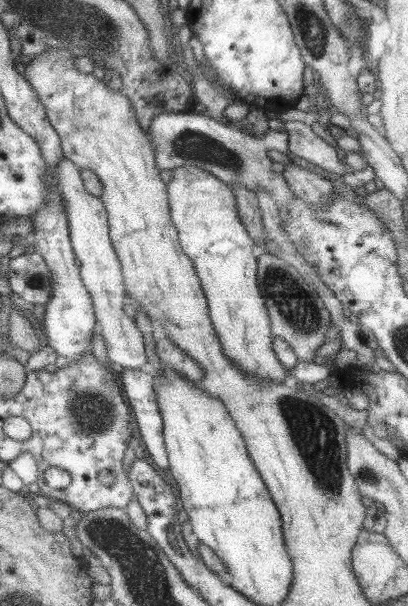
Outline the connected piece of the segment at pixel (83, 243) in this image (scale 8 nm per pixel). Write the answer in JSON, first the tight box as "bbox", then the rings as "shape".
{"bbox":[54,157,149,369],"shape":[[[64,157],[62,163],[54,169],[54,175],[62,188],[62,198],[66,202],[66,210],[68,210],[74,251],[77,259],[81,262],[84,283],[95,303],[99,332],[106,343],[108,358],[110,361],[118,363],[122,368],[149,369],[144,335],[138,329],[134,318],[125,312],[125,305],[129,300],[125,287],[123,265],[111,239],[106,204],[101,197],[92,195],[86,189],[81,168],[68,157]]]}

